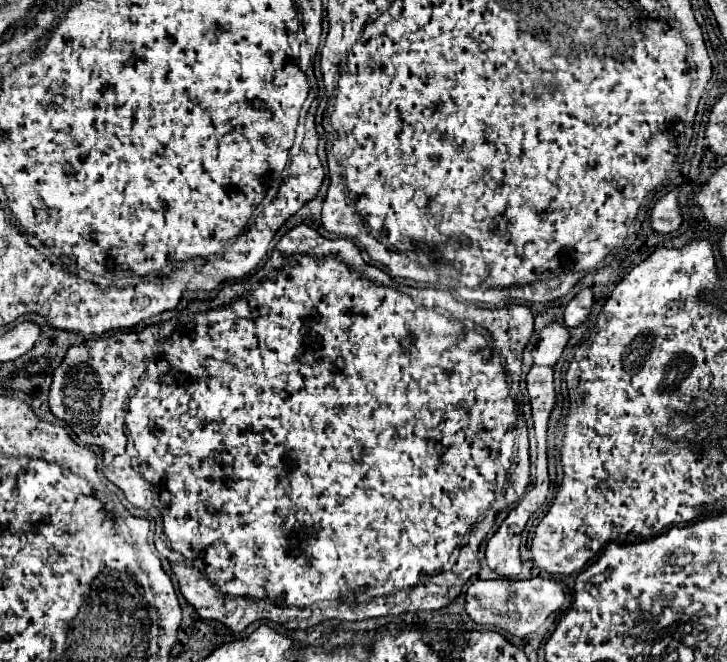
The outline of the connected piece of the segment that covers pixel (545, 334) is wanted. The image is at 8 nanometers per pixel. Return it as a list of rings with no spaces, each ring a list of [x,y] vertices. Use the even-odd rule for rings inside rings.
[[[557,322],[547,324],[539,332],[539,340],[533,348],[533,362],[541,366],[553,366],[563,354],[567,342],[569,342],[569,330],[565,326]]]

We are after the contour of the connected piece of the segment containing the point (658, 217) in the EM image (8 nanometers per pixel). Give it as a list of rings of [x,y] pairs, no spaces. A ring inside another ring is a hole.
[[[679,190],[667,192],[655,206],[653,206],[653,230],[667,234],[675,232],[683,224],[683,214],[679,206]]]

